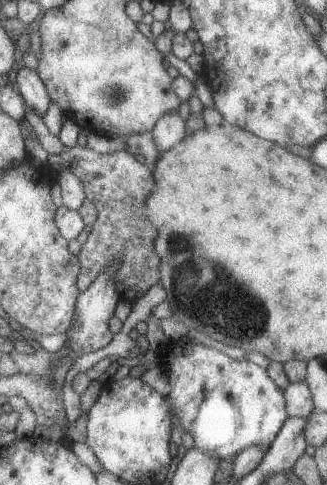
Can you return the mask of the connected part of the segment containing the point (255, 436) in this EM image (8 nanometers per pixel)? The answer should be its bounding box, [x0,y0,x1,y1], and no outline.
[156,333,288,460]

